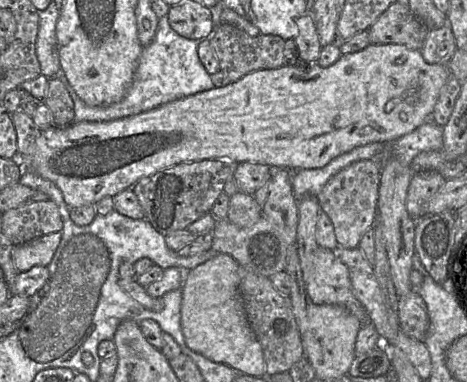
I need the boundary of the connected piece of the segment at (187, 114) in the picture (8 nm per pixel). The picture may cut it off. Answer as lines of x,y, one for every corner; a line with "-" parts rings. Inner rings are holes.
370,44
361,51
342,55
334,64
327,68
322,68
317,63
313,63
296,64
294,66
283,65
276,69
257,70
224,87
214,87
207,91
174,100
138,115
108,122
83,121
73,122
65,127
52,126
45,131
41,131
32,155
17,158
21,161
24,170
30,169
44,179
53,182
61,190
63,198
70,208
95,204
106,196
114,197
125,189
132,188
140,179
183,162
216,159
237,163
256,162
265,164
271,169
320,169
328,165
334,158
355,147
370,143
392,143
414,131
430,119
440,90
450,75
451,72
448,64
429,64
424,60
421,51
397,44

